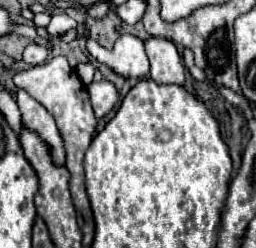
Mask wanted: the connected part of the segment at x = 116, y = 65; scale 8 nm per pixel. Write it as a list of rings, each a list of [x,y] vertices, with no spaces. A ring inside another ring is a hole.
[[[122,35],[110,51],[92,39],[89,40],[89,43],[90,55],[100,63],[108,65],[120,77],[144,79],[148,75],[150,63],[144,53],[142,39],[138,39],[134,35]]]

